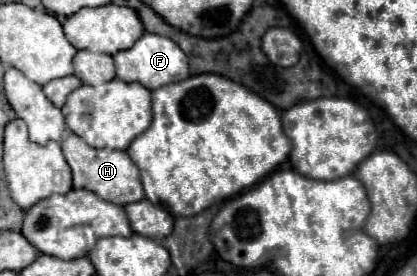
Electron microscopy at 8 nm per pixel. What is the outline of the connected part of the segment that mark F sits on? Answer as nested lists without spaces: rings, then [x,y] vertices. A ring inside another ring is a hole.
[[[145,32],[131,48],[121,50],[113,56],[117,78],[123,82],[137,82],[143,84],[149,90],[155,90],[159,86],[167,86],[171,82],[181,82],[189,76],[189,60],[185,52],[171,40],[159,34]]]

